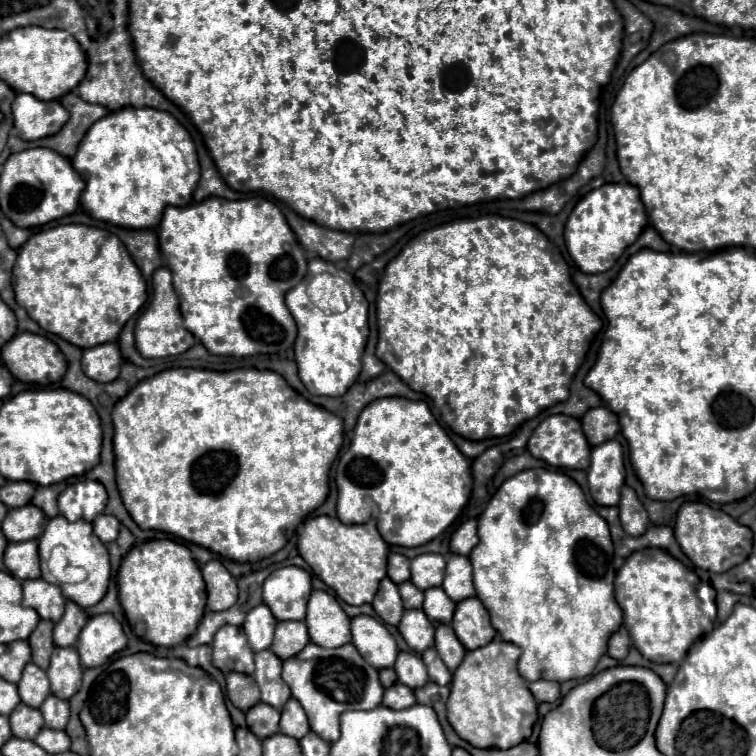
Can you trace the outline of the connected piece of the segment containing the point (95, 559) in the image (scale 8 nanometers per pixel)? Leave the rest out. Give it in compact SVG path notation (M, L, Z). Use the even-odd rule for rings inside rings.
M64 515L48 519L48 525L38 539L40 545L40 561L42 561L42 577L50 583L54 583L62 589L62 595L66 599L72 599L80 607L92 607L96 605L108 589L108 579L110 579L110 559L108 559L108 549L96 535L92 535L92 525L84 519L80 521L68 521ZM54 545L64 545L56 546ZM50 551L54 551L50 555ZM46 561L48 564L46 565Z

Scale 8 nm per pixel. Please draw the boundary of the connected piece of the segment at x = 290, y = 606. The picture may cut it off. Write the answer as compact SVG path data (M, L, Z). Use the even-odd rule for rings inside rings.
M294 565L276 569L264 581L264 603L278 621L302 621L310 593L310 573Z

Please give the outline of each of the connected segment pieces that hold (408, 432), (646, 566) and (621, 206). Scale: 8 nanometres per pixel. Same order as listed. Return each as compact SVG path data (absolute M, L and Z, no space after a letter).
M404 397L376 399L360 413L352 445L338 459L334 481L338 489L338 519L342 523L366 523L374 515L378 531L389 546L418 547L436 539L460 517L472 493L470 459L452 443L424 401Z
M650 547L650 549L634 551L616 575L614 593L618 605L624 611L624 625L636 649L654 663L680 663L686 651L690 649L690 645L713 629L713 620L717 615L714 588L710 583L700 580L693 570L682 565L676 557L672 557L664 549Z
M606 183L590 191L570 213L564 231L568 253L584 273L608 271L622 251L638 239L646 223L646 211L636 187L630 183Z

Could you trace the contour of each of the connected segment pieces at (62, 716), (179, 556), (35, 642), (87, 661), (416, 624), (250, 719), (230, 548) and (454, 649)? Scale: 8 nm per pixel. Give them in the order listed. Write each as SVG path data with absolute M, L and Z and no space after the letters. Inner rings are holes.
M48 695L48 699L40 707L46 727L50 729L64 729L70 717L70 705L66 699L60 699L56 695Z
M152 539L134 545L118 571L118 593L132 631L154 645L174 647L186 641L204 615L206 591L200 567L186 545L172 539Z
M42 619L36 629L32 631L28 643L32 647L32 661L42 667L42 669L48 669L48 663L50 663L50 655L54 651L54 641L52 641L52 629L54 629L54 623L52 621L46 621Z
M112 613L90 617L88 623L82 627L76 643L76 651L84 667L100 667L124 647L126 635Z
M422 609L416 611L404 611L402 621L398 625L398 631L406 639L406 643L416 651L422 653L428 647L434 645L434 625L432 621L424 615Z
M258 703L256 707L246 711L248 729L258 739L264 739L268 735L278 733L278 721L280 721L280 711L276 711L274 707L268 707L266 703Z
M242 367L234 371L208 371L208 369L168 369L154 377L140 381L124 399L114 405L114 455L116 455L116 481L122 501L130 517L140 529L158 529L172 533L184 541L192 541L206 547L226 559L234 561L258 561L280 551L294 535L296 527L316 507L320 507L328 495L328 473L332 461L342 447L342 419L324 407L318 407L294 391L282 375L274 371L260 371L254 367Z
M446 623L436 627L436 651L440 653L440 657L444 659L450 671L454 671L462 663L464 653L466 653L464 645L456 639L456 633Z

